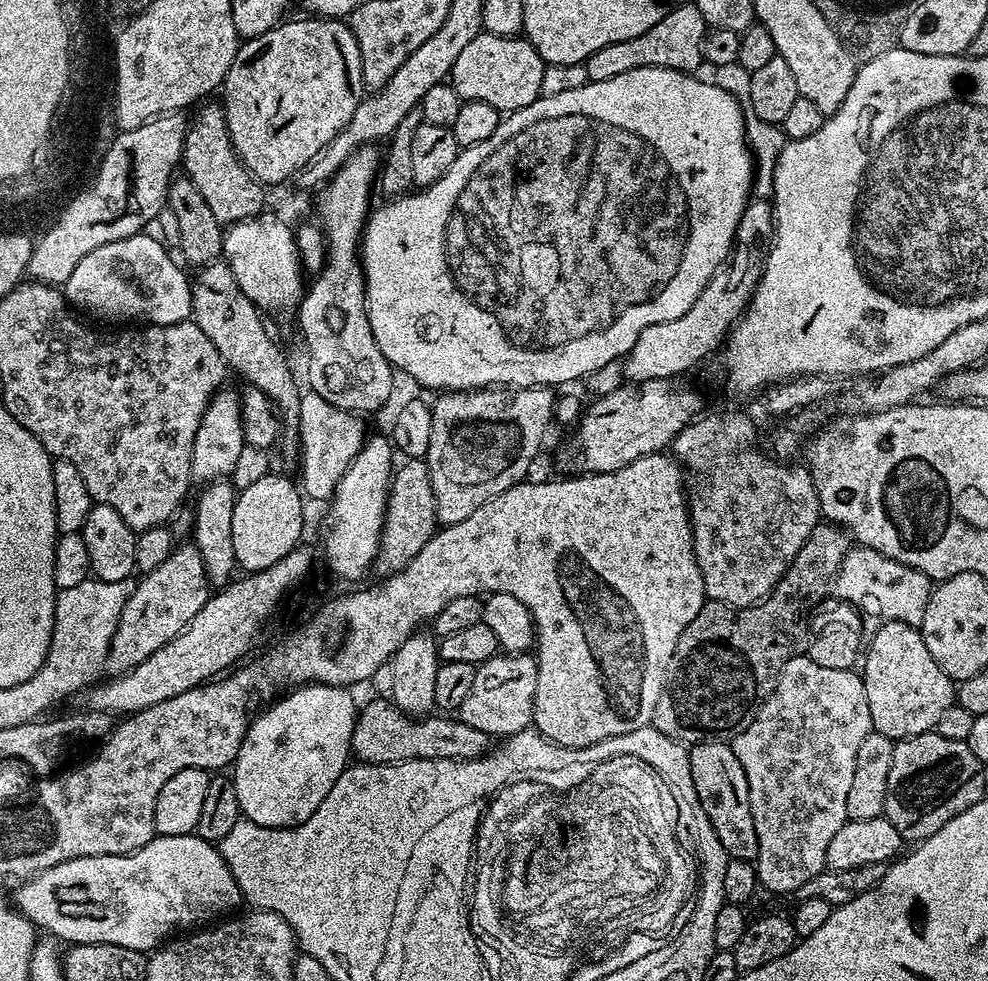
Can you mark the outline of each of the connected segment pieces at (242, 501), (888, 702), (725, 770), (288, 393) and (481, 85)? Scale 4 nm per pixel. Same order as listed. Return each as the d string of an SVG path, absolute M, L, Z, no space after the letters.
M275 474L264 476L258 482L238 492L234 502L234 558L237 565L241 569L244 568L245 573L266 570L270 566L274 566L274 562L278 562L278 558L286 558L286 554L290 554L298 547L303 534L304 499L301 489L295 483L292 485L286 477L275 476Z
M885 620L877 628L880 629L873 636L871 633L862 656L866 702L870 702L873 729L894 742L933 731L938 718L942 718L942 713L956 699L953 680L934 662L930 650L926 650L919 627Z
M705 742L689 751L690 770L694 774L694 790L698 790L698 802L706 810L706 818L718 834L718 842L733 860L755 861L758 854L758 834L754 830L754 814L750 814L750 790L742 762L734 754L731 743Z
M213 262L203 265L191 281L192 314L191 319L200 327L202 334L214 342L225 365L232 368L245 381L245 385L257 388L272 399L283 424L284 452L295 457L298 452L299 402L302 388L296 385L296 376L284 357L284 352L272 341L270 333L264 329L265 317L255 302L242 294L242 286L234 278L227 262Z
M481 31L458 54L458 62L454 62L450 83L454 90L458 90L461 100L473 100L474 102L486 102L486 106L494 106L502 114L517 112L526 106L530 106L542 95L542 76L545 63L538 50L526 38L520 36L499 36Z

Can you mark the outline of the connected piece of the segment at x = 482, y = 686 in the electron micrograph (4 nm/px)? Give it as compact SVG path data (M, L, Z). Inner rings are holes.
M497 654L479 665L474 686L462 702L458 719L474 730L482 730L490 738L505 738L532 724L536 661L528 654Z

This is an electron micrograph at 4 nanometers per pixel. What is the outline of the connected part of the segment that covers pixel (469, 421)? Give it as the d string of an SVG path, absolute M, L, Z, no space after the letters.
M489 386L475 390L465 390L462 392L445 391L436 401L432 400L430 407L432 410L433 429L430 430L430 444L426 455L428 469L430 470L430 482L434 486L434 502L436 503L436 519L441 525L447 526L454 522L462 522L465 518L470 518L474 510L486 506L490 498L510 490L515 484L525 483L528 471L532 468L532 463L536 460L536 455L540 452L540 443L544 440L544 431L548 428L548 423L553 423L556 410L557 393L551 387L543 388L513 388L511 386Z

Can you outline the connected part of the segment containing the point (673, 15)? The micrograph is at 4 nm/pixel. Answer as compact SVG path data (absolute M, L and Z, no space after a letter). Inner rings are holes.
M695 2L680 4L677 8L669 7L663 18L646 30L646 34L638 34L638 38L626 38L626 42L610 42L610 46L602 46L602 50L590 54L586 62L588 79L606 82L610 78L618 78L618 74L639 68L669 68L695 73L695 68L705 63L704 34L709 27Z

